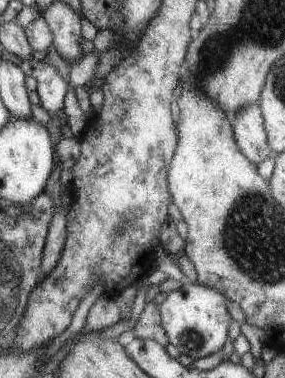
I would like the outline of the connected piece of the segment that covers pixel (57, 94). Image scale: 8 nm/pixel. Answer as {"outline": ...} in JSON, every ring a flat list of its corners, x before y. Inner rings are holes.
{"outline":[[27,59,19,63,26,76,37,80,36,92,40,98,41,106,49,112,51,119,63,110,63,99,67,90,67,82,49,62]]}

